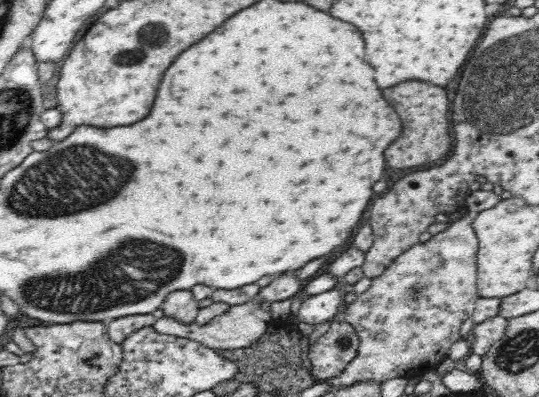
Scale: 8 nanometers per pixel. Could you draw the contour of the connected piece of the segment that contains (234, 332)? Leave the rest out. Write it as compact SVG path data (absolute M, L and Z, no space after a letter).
M243 302L238 306L231 306L225 313L211 319L206 324L181 323L172 317L163 316L152 326L155 331L169 337L183 337L191 341L197 341L203 346L207 346L218 351L241 349L254 345L265 333L267 323L271 321L269 306L259 302Z

